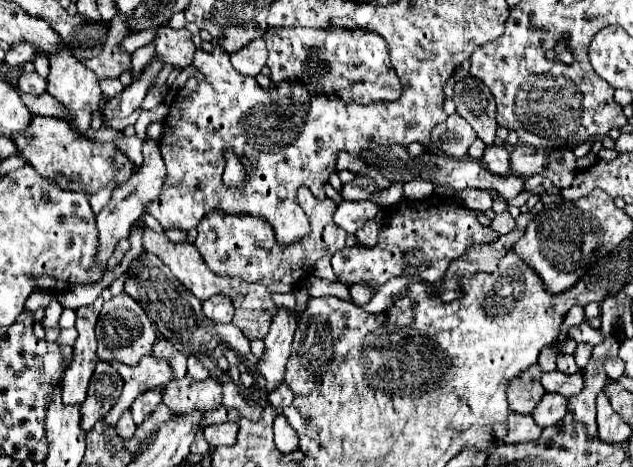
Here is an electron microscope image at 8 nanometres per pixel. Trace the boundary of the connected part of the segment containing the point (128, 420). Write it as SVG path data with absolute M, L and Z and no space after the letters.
M125 413L125 417L121 417L121 421L117 423L115 431L117 431L117 435L119 435L121 439L125 439L125 441L129 441L129 439L133 437L133 433L135 433L135 425L133 425L133 417L131 417L131 413Z

